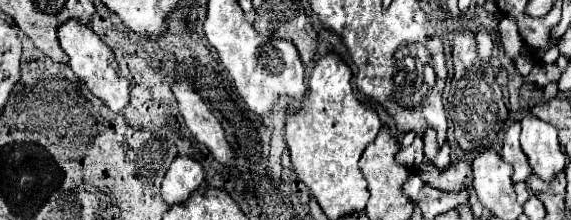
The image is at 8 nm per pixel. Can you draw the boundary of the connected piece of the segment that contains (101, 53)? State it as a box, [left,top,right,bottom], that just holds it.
[59,19,129,113]

